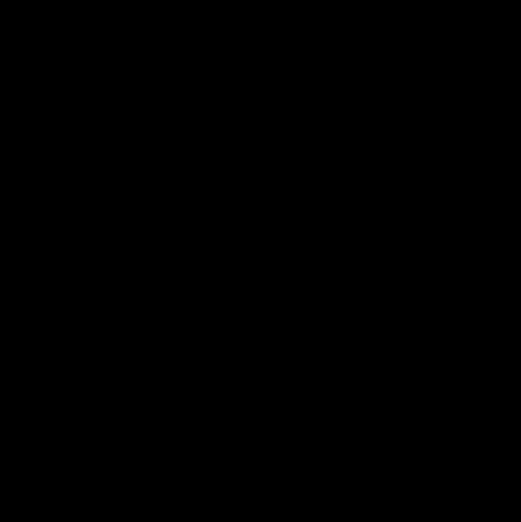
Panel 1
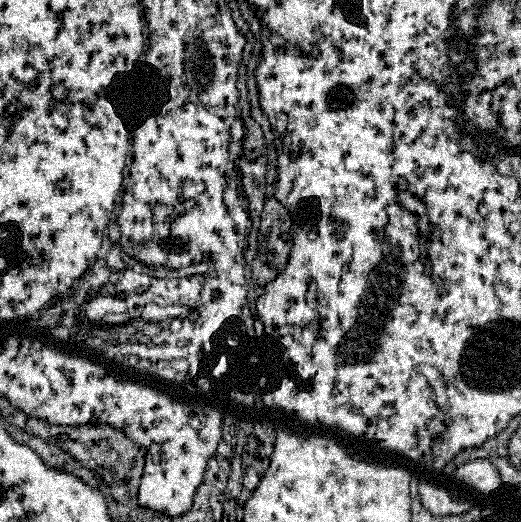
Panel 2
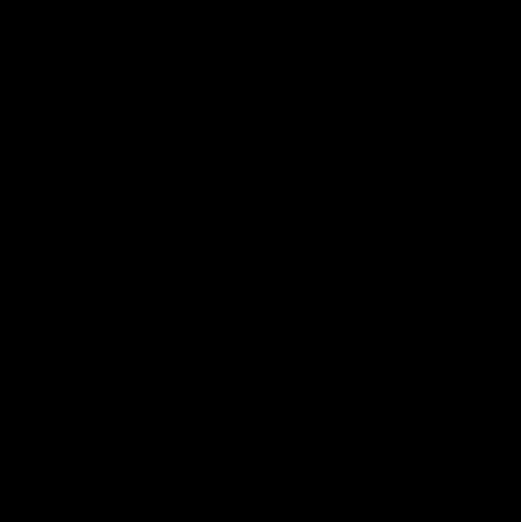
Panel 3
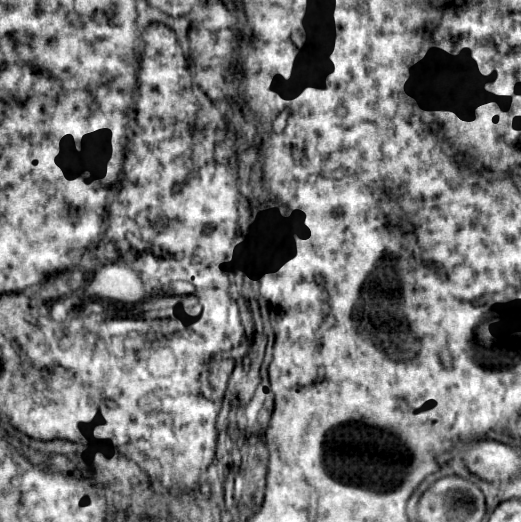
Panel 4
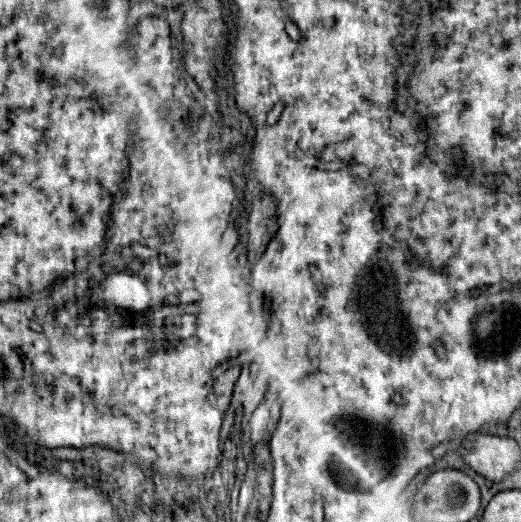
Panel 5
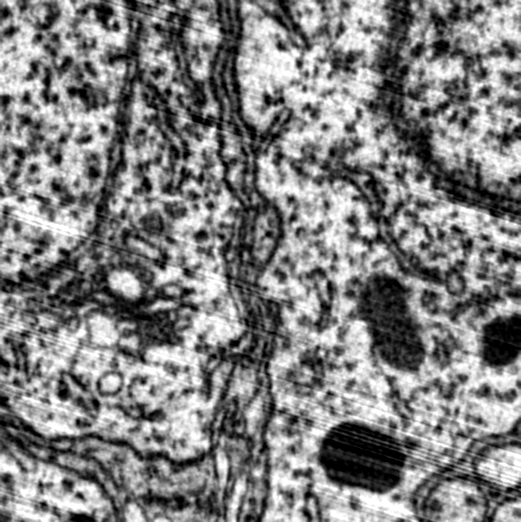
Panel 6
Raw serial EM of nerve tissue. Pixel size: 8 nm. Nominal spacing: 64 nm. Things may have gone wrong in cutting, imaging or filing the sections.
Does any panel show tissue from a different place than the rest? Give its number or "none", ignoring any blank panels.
none

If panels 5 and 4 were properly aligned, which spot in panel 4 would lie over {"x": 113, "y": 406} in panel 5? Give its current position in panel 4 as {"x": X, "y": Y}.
{"x": 107, "y": 398}

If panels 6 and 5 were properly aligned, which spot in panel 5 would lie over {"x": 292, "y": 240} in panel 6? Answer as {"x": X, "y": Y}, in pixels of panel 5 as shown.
{"x": 286, "y": 232}

